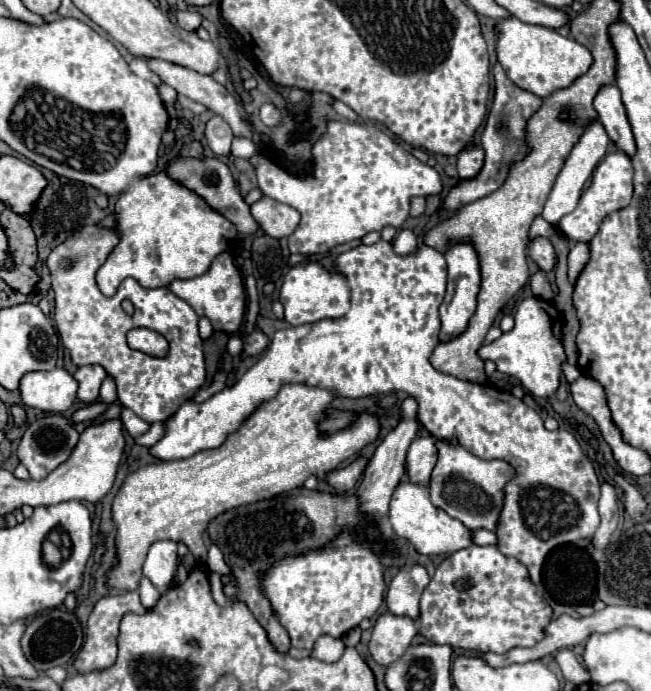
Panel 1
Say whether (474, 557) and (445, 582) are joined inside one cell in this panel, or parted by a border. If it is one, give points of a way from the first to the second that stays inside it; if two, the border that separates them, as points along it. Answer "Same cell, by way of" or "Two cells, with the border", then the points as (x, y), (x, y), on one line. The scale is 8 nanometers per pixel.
Same cell, by way of (471, 565)

